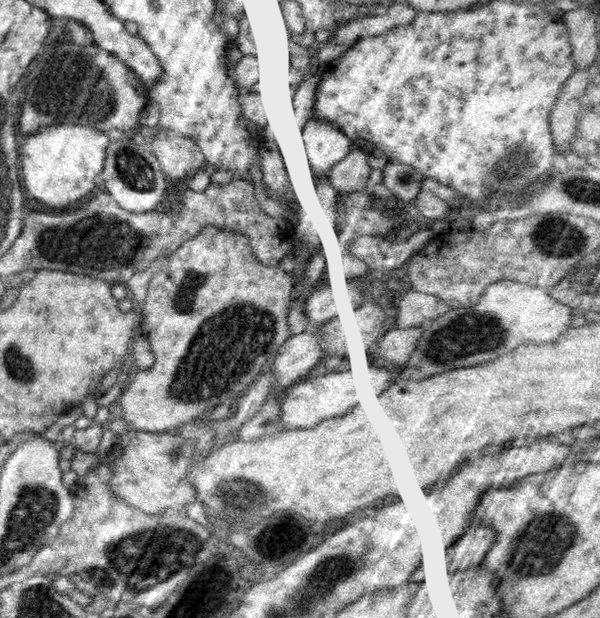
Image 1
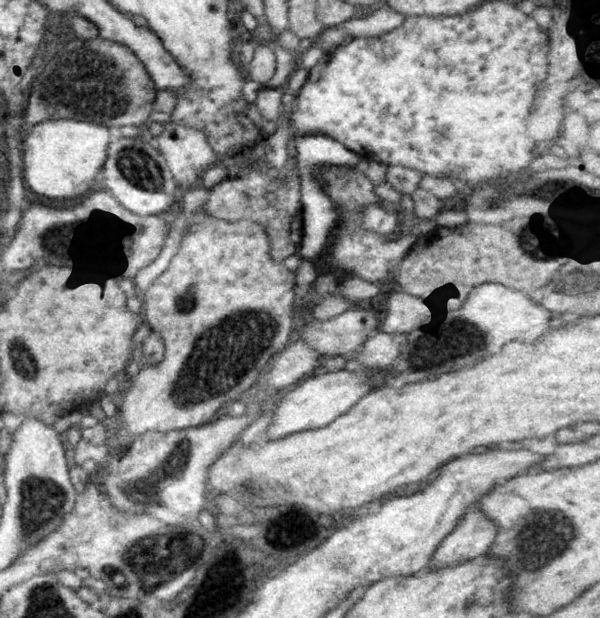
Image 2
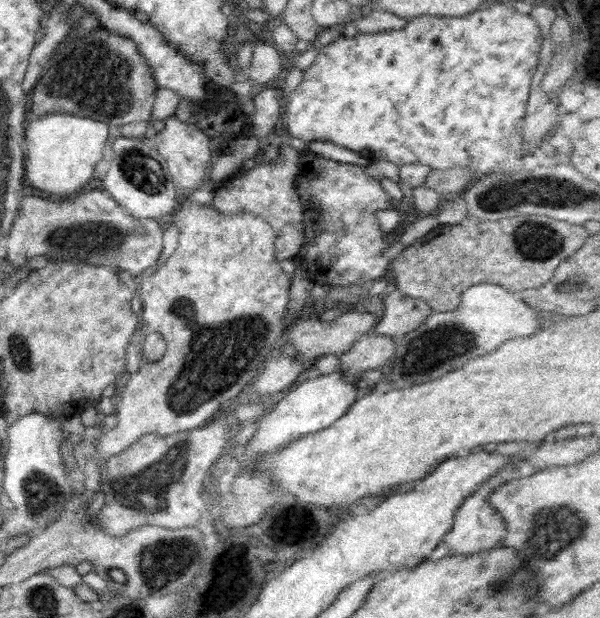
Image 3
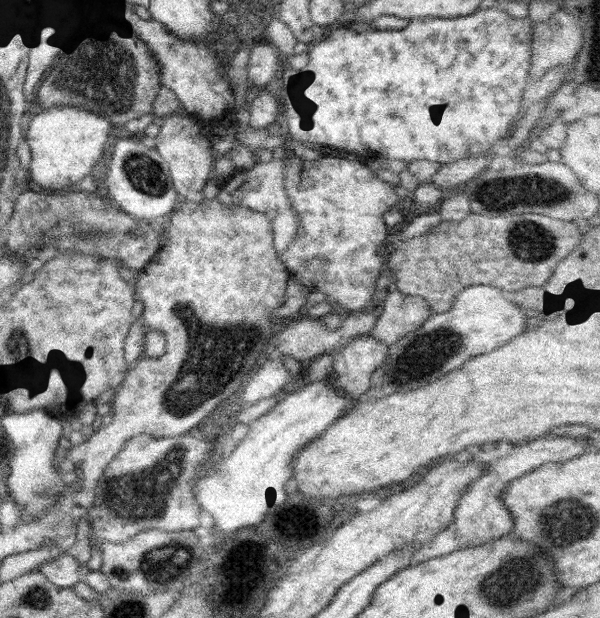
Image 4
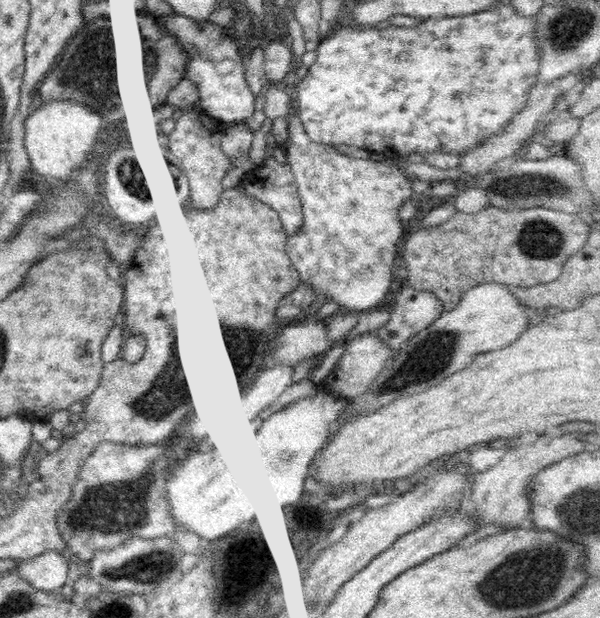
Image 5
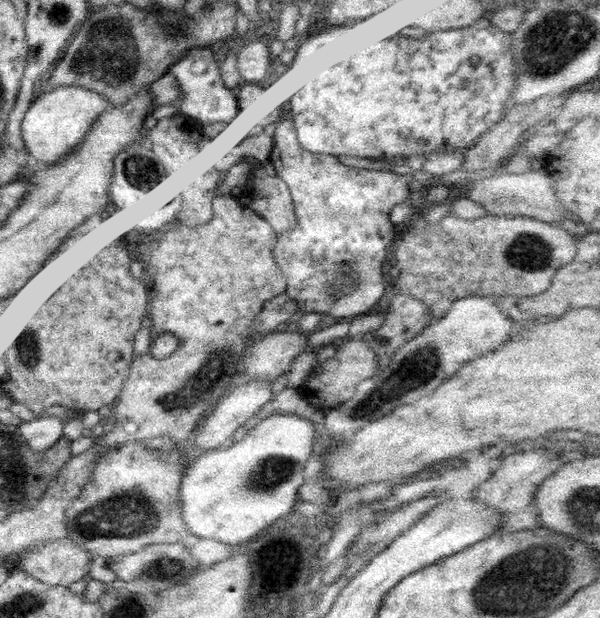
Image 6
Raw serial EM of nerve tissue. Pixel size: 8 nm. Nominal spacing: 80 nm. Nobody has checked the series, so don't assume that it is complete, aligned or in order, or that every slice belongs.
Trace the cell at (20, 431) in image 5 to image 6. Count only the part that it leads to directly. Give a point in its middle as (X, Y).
(43, 434)

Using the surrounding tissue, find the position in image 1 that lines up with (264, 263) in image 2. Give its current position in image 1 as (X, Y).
(257, 265)

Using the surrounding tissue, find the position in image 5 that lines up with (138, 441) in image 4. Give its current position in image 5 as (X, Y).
(115, 447)

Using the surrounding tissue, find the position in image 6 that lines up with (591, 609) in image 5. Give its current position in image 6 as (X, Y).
(584, 615)

